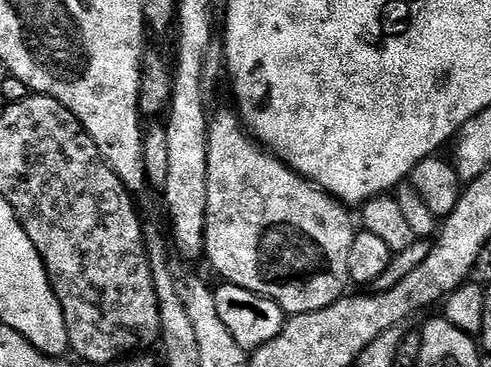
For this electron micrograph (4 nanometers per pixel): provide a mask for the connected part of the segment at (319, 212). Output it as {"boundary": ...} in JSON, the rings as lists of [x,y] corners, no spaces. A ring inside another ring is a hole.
{"boundary":[[[229,109],[229,111],[220,111],[211,116],[208,121],[208,180],[206,181],[206,237],[204,238],[204,255],[208,263],[217,271],[221,276],[219,277],[223,282],[233,283],[238,285],[242,289],[250,289],[254,293],[258,293],[262,297],[270,297],[275,303],[283,309],[285,316],[291,317],[294,315],[301,315],[302,313],[310,313],[311,311],[317,311],[318,309],[326,309],[330,304],[336,303],[345,294],[346,288],[349,286],[350,280],[348,274],[350,273],[350,245],[354,245],[354,237],[358,234],[357,228],[352,228],[352,219],[354,223],[354,215],[351,215],[349,208],[345,204],[341,203],[339,199],[333,199],[327,191],[324,191],[321,187],[304,178],[304,176],[293,171],[292,168],[287,167],[281,159],[276,155],[273,155],[271,151],[265,149],[263,146],[257,144],[256,140],[248,134],[239,114],[235,110]]]}

